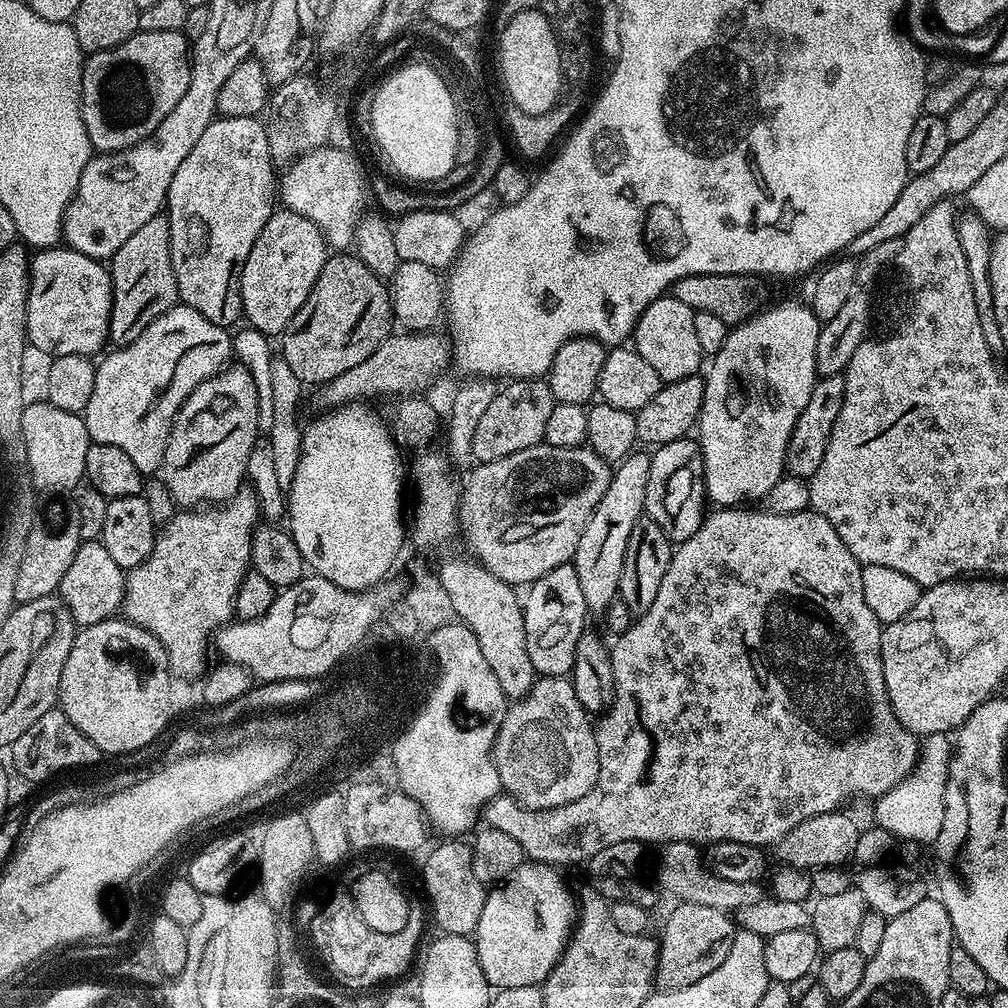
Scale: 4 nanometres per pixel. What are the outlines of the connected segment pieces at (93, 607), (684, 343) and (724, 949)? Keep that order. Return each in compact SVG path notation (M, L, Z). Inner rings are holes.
M99 539L83 541L58 589L60 599L70 610L72 621L80 628L85 628L115 617L124 603L125 575L125 569L110 558L106 546Z
M671 294L660 296L638 318L636 328L630 337L638 354L650 362L654 374L664 384L678 382L687 376L695 376L701 371L702 353L698 346L698 337L694 331L694 312L686 302L678 302Z
M680 904L662 926L664 933L658 936L660 962L656 966L656 984L664 990L690 986L722 966L738 931L737 921L727 911L692 904Z

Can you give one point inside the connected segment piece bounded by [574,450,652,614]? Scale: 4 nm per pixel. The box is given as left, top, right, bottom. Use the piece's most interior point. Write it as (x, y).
(599, 559)

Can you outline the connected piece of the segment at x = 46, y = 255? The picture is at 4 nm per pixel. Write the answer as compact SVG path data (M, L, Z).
M53 246L41 248L31 257L28 269L28 301L26 302L26 326L28 327L28 344L36 347L38 351L45 352L48 358L58 356L87 356L95 357L95 352L99 350L108 340L108 323L110 322L110 310L112 309L112 274L111 271L101 261L90 258L81 252L67 246Z

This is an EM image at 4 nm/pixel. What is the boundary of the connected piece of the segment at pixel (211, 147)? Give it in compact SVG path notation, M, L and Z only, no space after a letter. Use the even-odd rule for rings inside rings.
M220 116L212 121L202 138L194 145L194 150L186 154L186 159L170 182L166 201L166 215L170 226L170 254L174 266L174 278L180 295L179 303L188 304L202 318L210 318L218 326L226 329L241 319L244 307L240 297L240 275L254 242L262 234L262 226L272 217L278 200L278 176L274 171L268 129L255 116Z

